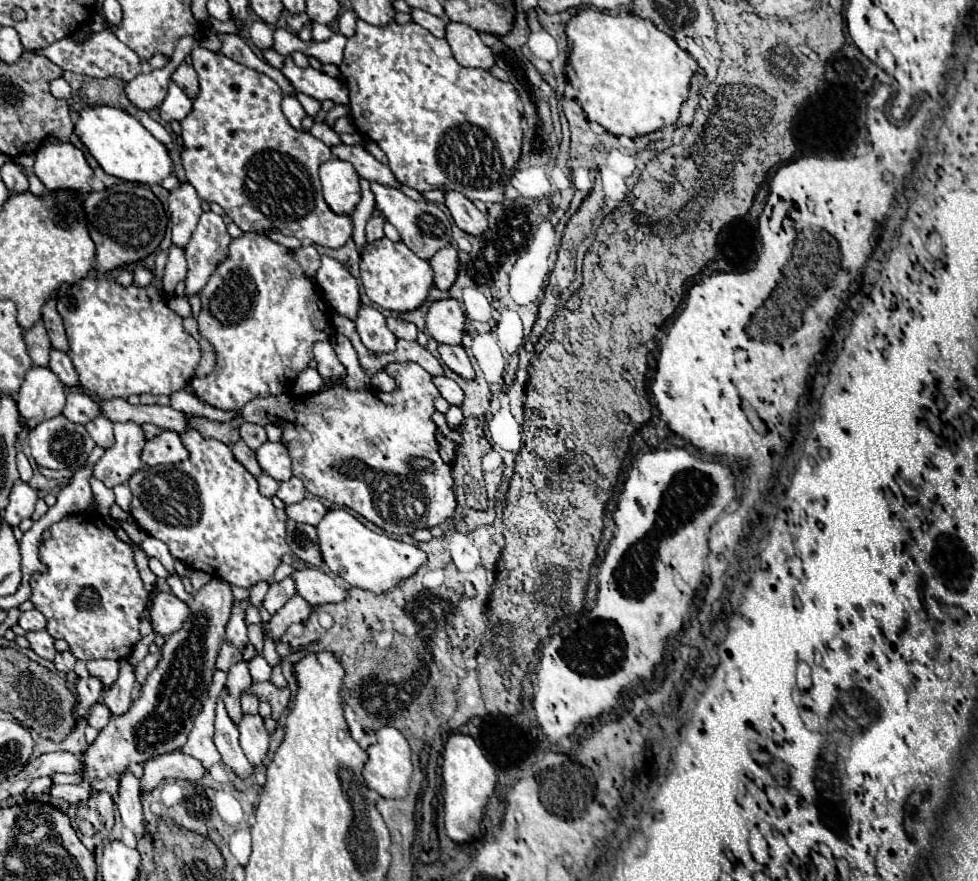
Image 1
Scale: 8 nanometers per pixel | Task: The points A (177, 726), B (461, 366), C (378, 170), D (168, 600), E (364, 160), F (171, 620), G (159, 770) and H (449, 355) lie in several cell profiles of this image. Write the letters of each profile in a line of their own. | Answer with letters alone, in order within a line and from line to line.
A
B H
C E
D F
G

